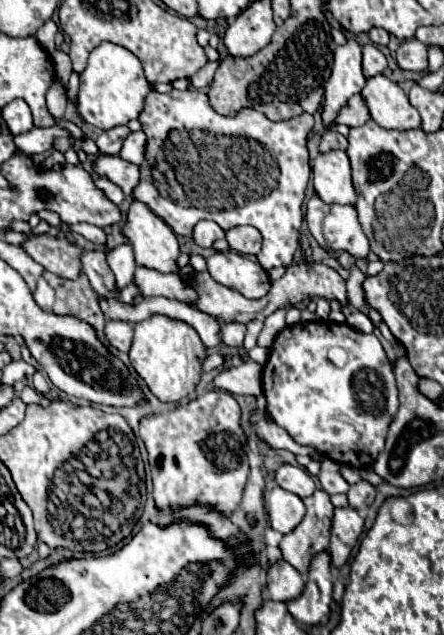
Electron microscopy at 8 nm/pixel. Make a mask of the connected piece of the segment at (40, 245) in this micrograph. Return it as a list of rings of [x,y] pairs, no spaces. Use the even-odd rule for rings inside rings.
[[[48,233],[28,235],[20,247],[46,271],[64,279],[78,279],[82,269],[82,249],[78,245],[68,243],[64,237],[52,237]]]

